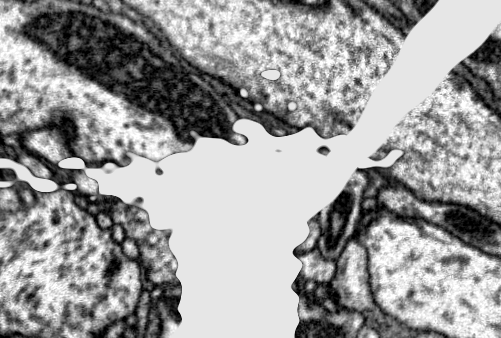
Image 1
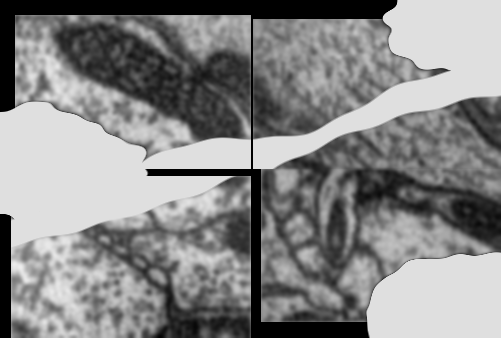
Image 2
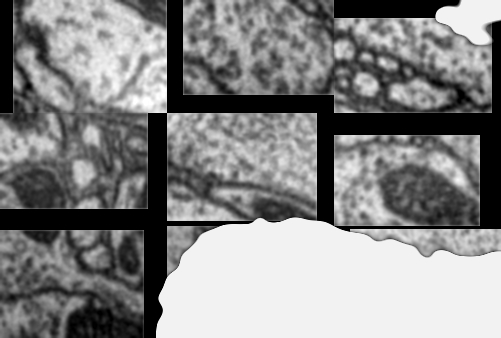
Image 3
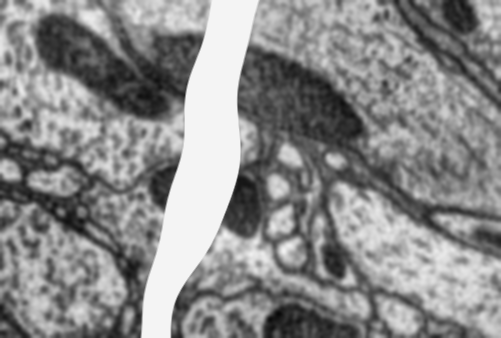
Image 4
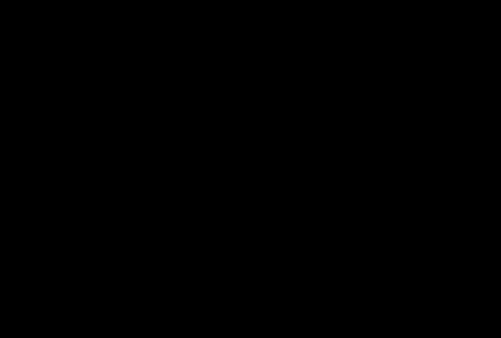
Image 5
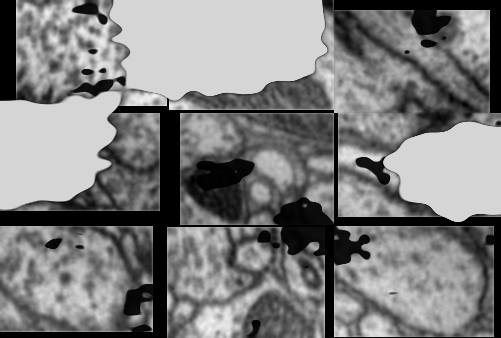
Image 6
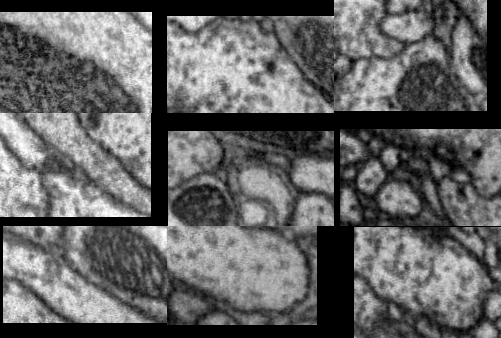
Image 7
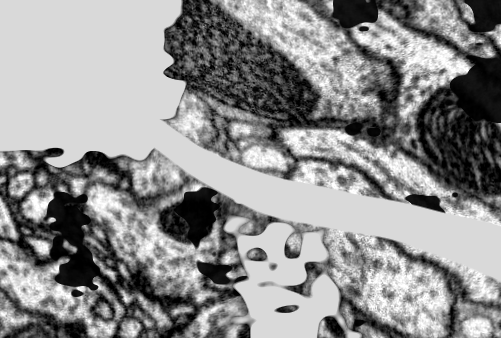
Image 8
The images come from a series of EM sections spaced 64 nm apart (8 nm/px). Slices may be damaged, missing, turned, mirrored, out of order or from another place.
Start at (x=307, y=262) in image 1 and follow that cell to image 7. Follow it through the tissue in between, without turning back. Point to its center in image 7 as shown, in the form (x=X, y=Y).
(x=412, y=26)

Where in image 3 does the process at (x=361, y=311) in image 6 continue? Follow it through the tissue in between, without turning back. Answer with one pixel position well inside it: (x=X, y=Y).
(x=15, y=247)

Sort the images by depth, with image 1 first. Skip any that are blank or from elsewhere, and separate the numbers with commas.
1, 2, 3, 4, 6, 7, 8

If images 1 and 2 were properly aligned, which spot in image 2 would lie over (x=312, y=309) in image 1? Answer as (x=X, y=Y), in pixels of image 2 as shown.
(x=325, y=306)

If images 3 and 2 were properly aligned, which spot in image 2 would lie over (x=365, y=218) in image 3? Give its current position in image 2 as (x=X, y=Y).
(x=64, y=86)

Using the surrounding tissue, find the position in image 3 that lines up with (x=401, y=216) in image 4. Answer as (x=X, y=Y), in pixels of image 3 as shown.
(x=197, y=198)

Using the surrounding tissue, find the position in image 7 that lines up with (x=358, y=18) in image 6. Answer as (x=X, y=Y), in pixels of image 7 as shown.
(x=24, y=116)

